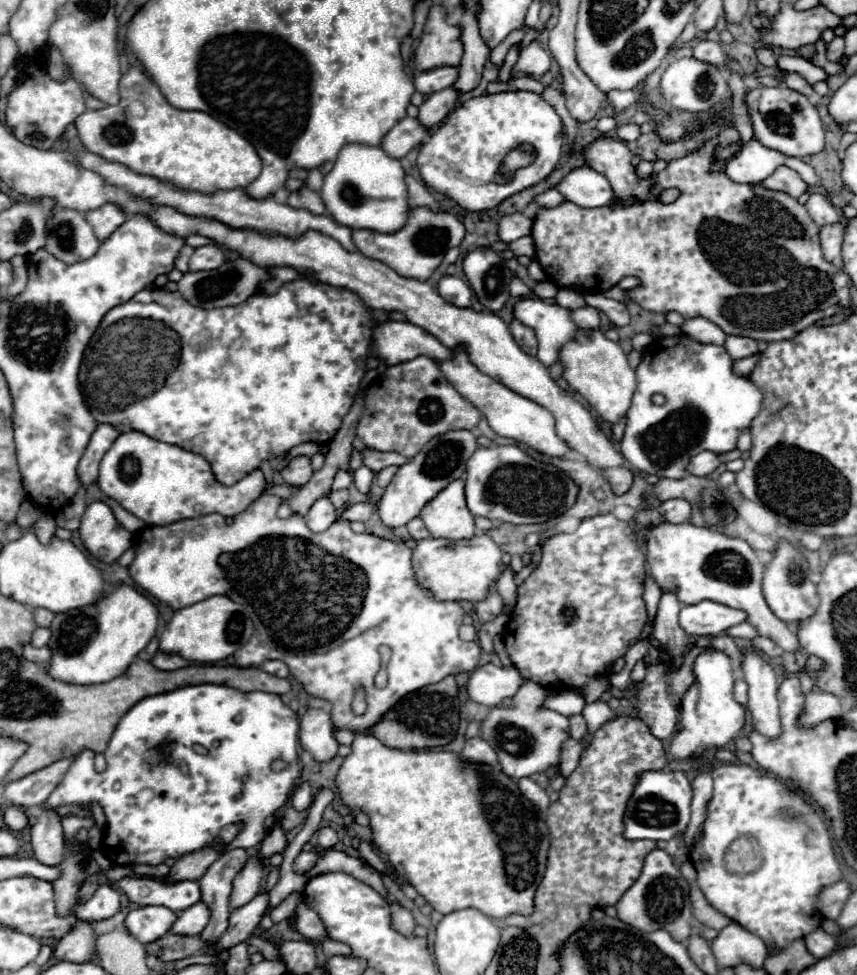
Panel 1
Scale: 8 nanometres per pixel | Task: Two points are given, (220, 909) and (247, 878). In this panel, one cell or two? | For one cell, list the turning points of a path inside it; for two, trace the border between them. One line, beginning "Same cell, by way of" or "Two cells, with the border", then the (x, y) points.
Two cells, with the border (231, 910), (229, 898), (231, 897), (232, 883), (234, 882), (236, 875), (238, 875), (238, 873), (246, 866), (246, 863), (248, 863), (249, 858)

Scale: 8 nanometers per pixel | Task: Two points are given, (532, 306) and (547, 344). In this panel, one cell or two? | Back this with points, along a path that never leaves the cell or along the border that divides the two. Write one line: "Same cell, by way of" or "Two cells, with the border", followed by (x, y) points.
Same cell, by way of (548, 314)

